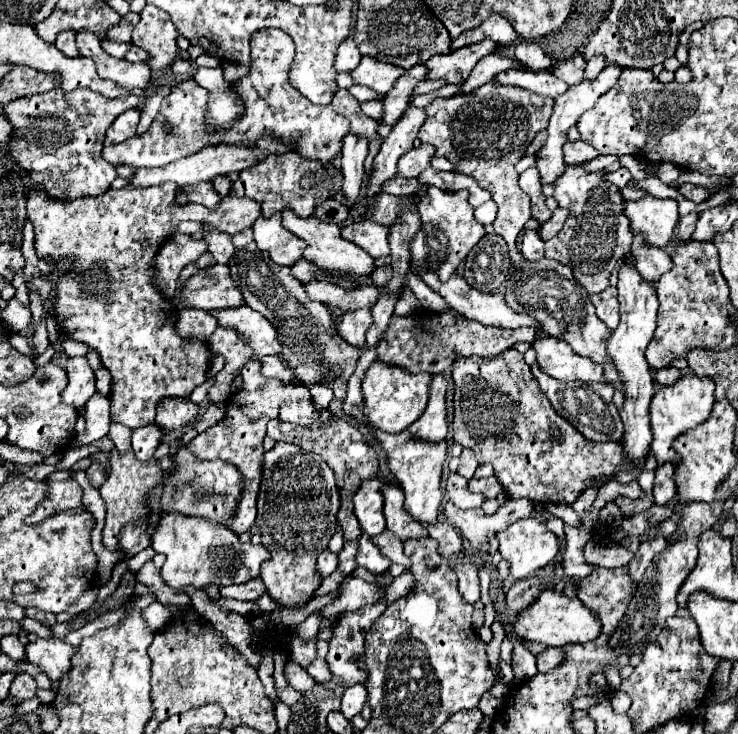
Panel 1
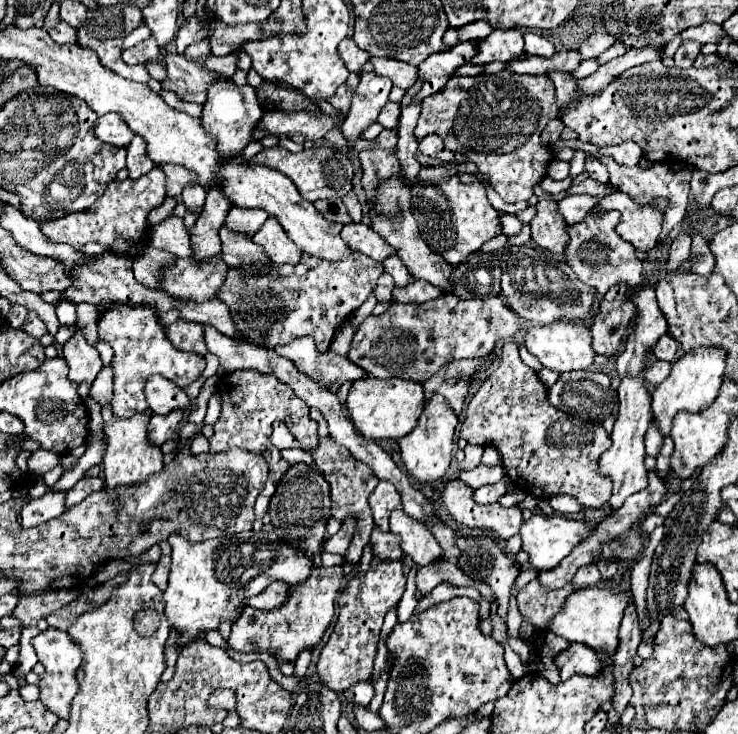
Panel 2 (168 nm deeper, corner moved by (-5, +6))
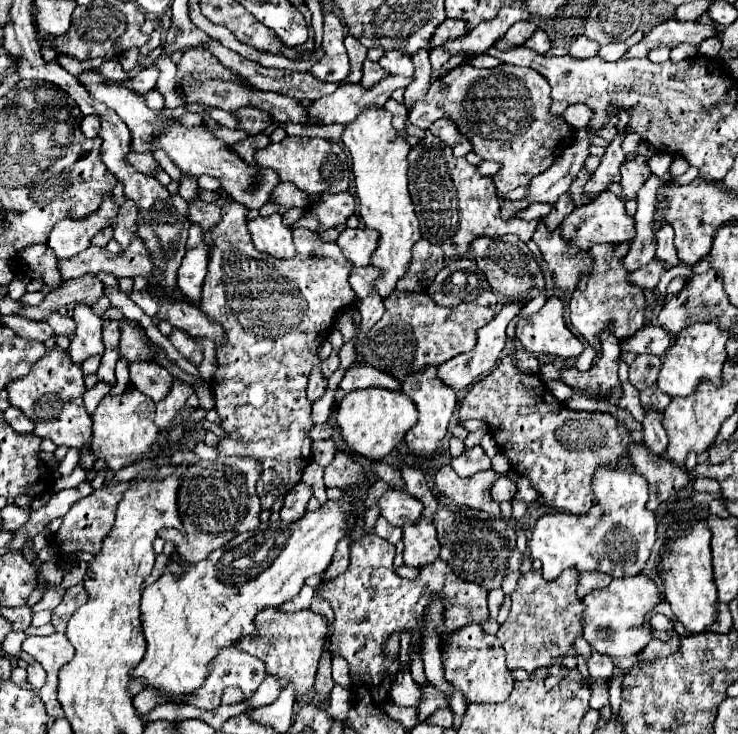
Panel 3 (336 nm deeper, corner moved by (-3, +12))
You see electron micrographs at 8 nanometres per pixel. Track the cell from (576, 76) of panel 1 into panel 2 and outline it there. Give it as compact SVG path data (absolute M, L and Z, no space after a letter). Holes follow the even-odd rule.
M609 32L607 34L591 34L583 40L583 44L577 48L577 52L583 56L583 60L591 60L591 58L599 56L601 52L605 52L613 44L615 44L615 38Z

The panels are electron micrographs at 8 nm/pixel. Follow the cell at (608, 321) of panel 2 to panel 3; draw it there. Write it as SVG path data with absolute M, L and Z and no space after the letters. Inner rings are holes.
M603 332L601 340L601 358L595 368L580 372L576 367L569 367L561 372L561 381L583 394L585 398L609 400L611 404L619 404L623 396L621 382L617 378L617 360L619 360L619 340L611 336L611 332Z

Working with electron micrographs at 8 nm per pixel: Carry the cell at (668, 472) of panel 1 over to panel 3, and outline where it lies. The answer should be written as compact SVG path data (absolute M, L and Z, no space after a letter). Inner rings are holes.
M645 410L645 420L643 420L643 434L645 434L645 446L653 454L661 456L667 448L667 434L661 424L661 414L657 410Z

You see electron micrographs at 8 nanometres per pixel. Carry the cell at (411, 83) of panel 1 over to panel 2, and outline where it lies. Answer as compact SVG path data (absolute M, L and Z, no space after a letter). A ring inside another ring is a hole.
M475 40L459 42L445 52L431 54L419 66L417 82L421 82L421 90L413 96L413 102L421 102L425 96L441 90L441 86L445 86L445 82L451 78L453 70L461 64L467 64L473 54L475 54Z

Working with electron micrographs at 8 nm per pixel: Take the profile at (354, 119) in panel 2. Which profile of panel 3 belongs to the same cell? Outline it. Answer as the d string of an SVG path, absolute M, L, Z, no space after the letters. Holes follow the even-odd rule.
M369 58L363 62L363 78L361 78L363 86L371 86L371 84L379 82L385 76L387 76L387 70L383 70L379 66L379 62L371 62Z

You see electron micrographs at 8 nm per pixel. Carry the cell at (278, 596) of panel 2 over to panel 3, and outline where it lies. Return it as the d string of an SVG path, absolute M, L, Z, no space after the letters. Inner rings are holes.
M303 586L301 592L293 600L287 600L287 604L283 604L279 610L285 610L285 612L307 610L311 606L311 600L313 600L313 588L311 586Z

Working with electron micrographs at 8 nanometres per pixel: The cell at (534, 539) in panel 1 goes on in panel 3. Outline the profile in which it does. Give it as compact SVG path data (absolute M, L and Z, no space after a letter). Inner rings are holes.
M623 458L619 462L619 466L613 470L599 468L599 472L595 474L595 484L593 484L593 490L595 490L595 496L599 498L599 502L587 514L575 516L569 512L551 512L551 514L545 514L537 520L529 550L531 550L531 558L541 560L545 580L559 578L561 572L567 568L575 568L577 572L597 570L597 572L605 572L613 578L637 576L645 568L645 562L649 560L651 548L657 540L657 536L655 536L657 520L655 520L655 514L645 508L645 504L649 500L647 480L643 480L639 474L631 472L629 466L631 466L629 458Z

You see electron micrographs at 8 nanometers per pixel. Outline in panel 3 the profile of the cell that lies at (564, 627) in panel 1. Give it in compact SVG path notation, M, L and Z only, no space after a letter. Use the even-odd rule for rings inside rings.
M639 574L631 578L615 578L607 588L593 590L583 598L583 604L587 606L583 612L587 622L587 632L583 638L599 654L607 654L611 658L629 658L641 652L647 642L653 640L653 634L645 626L645 620L659 602L661 590L649 576Z

